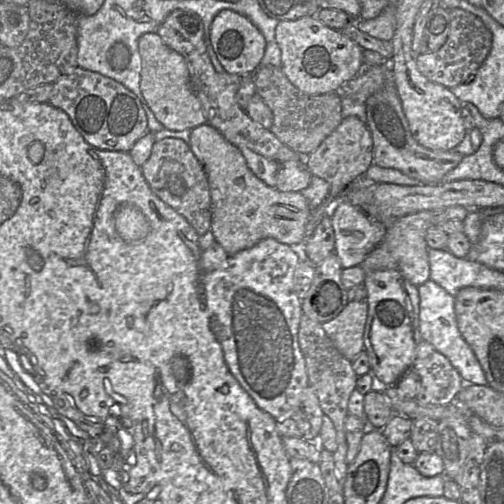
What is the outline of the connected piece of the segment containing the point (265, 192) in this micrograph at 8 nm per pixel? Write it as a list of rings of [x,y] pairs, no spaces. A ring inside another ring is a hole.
[[[208,123],[191,130],[189,146],[203,166],[209,182],[212,199],[210,231],[229,256],[251,248],[265,238],[273,238],[283,244],[301,249],[306,240],[306,224],[311,209],[300,192],[281,192],[275,187],[266,185],[249,169],[240,149],[227,141],[217,129]]]

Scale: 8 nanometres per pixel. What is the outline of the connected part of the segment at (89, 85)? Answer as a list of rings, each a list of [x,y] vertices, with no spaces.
[[[79,66],[72,72],[62,75],[53,83],[48,103],[63,110],[84,140],[101,150],[130,152],[135,142],[148,132],[146,112],[133,92],[109,77]]]

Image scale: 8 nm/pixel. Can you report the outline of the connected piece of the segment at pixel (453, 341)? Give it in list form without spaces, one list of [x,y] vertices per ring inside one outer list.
[[[432,280],[417,287],[419,294],[419,332],[422,339],[443,354],[458,371],[465,384],[487,385],[484,372],[473,350],[464,340],[457,326],[455,299]]]

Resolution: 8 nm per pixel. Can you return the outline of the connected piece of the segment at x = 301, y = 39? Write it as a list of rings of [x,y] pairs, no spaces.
[[[317,15],[281,20],[275,29],[281,50],[281,69],[300,91],[319,95],[340,91],[340,86],[362,71],[363,49],[341,31],[324,25]]]

